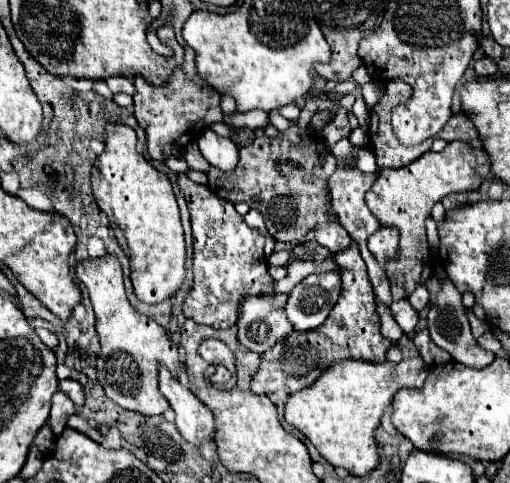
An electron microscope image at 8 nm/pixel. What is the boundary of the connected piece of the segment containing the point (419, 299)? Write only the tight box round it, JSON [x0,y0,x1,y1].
[409,284,429,312]

